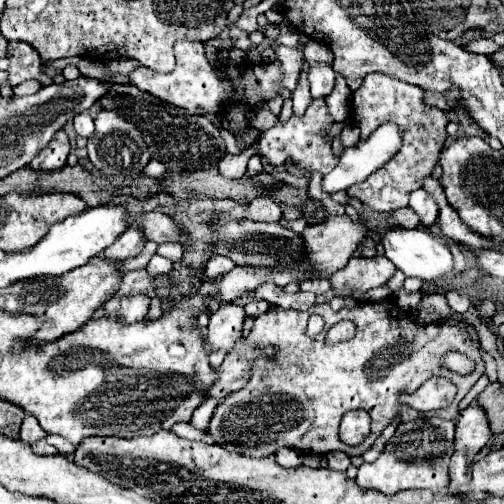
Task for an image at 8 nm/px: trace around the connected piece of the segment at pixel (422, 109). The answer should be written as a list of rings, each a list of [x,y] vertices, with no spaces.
[[[368,74],[358,90],[352,92],[352,112],[356,116],[356,126],[360,128],[360,140],[368,140],[368,136],[378,128],[378,124],[392,122],[400,128],[404,136],[404,144],[396,156],[384,168],[376,170],[362,184],[356,184],[348,190],[350,196],[362,200],[362,204],[378,210],[378,212],[394,212],[396,208],[408,206],[408,196],[412,190],[422,186],[422,180],[432,172],[440,150],[448,138],[446,124],[450,122],[452,110],[442,110],[436,106],[428,106],[424,102],[426,92],[414,84],[400,82],[386,74]]]

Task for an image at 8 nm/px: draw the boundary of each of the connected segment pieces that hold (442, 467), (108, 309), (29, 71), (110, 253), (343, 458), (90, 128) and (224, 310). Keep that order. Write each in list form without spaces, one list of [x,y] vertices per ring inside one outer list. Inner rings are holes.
[[[438,416],[402,422],[376,462],[358,466],[356,484],[362,490],[378,490],[384,496],[402,490],[442,490],[448,486],[448,462],[454,452],[454,422]]]
[[[124,296],[124,298],[114,298],[114,300],[108,300],[104,304],[104,312],[108,316],[116,314],[120,318],[120,322],[124,324],[132,324],[132,322],[140,322],[144,318],[144,314],[148,312],[148,304],[150,304],[150,298],[148,296]]]
[[[14,42],[14,62],[10,62],[8,72],[10,72],[8,82],[12,86],[22,84],[24,80],[30,80],[30,78],[42,82],[44,86],[52,84],[52,78],[42,72],[42,60],[38,52],[24,42]]]
[[[132,226],[132,228],[126,228],[116,238],[116,242],[102,252],[102,258],[104,260],[118,260],[118,262],[130,260],[130,258],[140,256],[144,244],[146,244],[146,238],[140,234],[140,230],[136,226]]]
[[[330,452],[326,460],[328,460],[328,468],[338,470],[338,472],[346,472],[346,468],[350,466],[350,456],[344,452]]]
[[[86,112],[78,114],[78,116],[74,118],[74,130],[76,130],[80,136],[84,136],[84,138],[92,136],[92,132],[94,132],[94,120],[92,120],[92,116],[86,114]]]
[[[224,304],[218,312],[210,316],[206,346],[210,352],[226,350],[226,354],[234,348],[234,344],[242,338],[242,322],[246,314],[242,306]]]

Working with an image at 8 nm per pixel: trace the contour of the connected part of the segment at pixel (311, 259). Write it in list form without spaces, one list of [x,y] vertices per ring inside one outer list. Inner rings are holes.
[[[332,214],[332,216],[326,216],[320,224],[306,226],[306,230],[302,232],[302,238],[306,244],[308,266],[312,266],[312,270],[320,270],[320,274],[324,272],[330,274],[344,268],[348,262],[348,256],[360,246],[360,242],[366,236],[368,236],[368,226],[362,220],[352,220],[348,214]]]

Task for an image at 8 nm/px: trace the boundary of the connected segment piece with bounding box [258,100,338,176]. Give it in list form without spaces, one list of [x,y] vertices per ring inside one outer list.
[[[312,100],[304,116],[300,118],[292,116],[286,124],[276,124],[272,130],[266,130],[260,134],[260,140],[258,140],[260,154],[266,156],[268,162],[274,166],[284,164],[290,158],[292,162],[300,164],[302,174],[310,176],[314,170],[328,174],[338,164],[338,156],[334,156],[330,144],[326,142],[326,132],[330,126],[332,126],[332,118],[328,116],[324,100]]]

